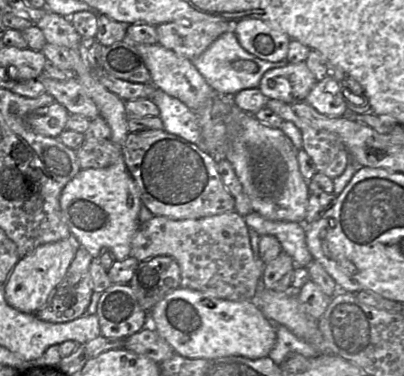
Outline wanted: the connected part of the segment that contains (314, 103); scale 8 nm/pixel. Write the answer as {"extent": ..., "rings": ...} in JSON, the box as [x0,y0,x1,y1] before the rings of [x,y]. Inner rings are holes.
{"extent":[305,78,348,117],"rings":[[[324,78],[317,81],[305,102],[321,114],[342,117],[348,111],[343,90],[343,81]]]}

